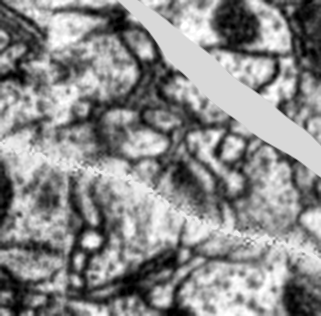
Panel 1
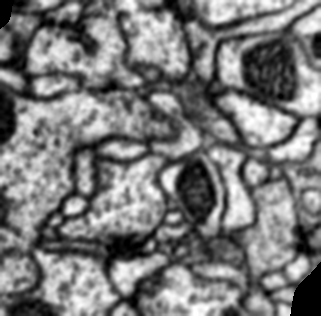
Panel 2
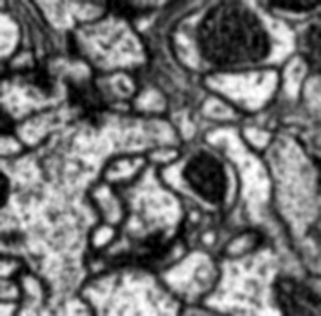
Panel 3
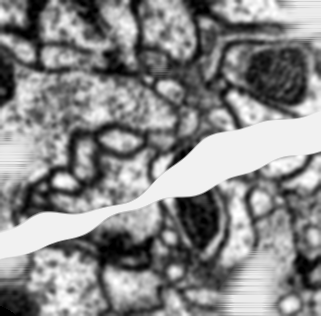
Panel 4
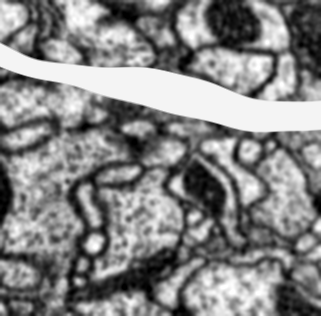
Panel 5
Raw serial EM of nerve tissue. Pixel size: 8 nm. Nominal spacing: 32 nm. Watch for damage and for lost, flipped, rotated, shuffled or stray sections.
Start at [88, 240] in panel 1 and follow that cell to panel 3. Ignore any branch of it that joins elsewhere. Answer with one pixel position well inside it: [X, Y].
[103, 235]

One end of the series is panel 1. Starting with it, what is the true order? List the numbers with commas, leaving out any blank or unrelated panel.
1, 5, 2, 4, 3

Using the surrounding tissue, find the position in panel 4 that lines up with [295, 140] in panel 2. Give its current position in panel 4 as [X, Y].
[302, 173]

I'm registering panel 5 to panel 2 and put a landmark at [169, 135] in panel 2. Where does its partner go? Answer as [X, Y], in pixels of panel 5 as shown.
[158, 151]

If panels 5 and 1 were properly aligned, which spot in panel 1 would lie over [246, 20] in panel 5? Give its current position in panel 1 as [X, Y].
[249, 23]

